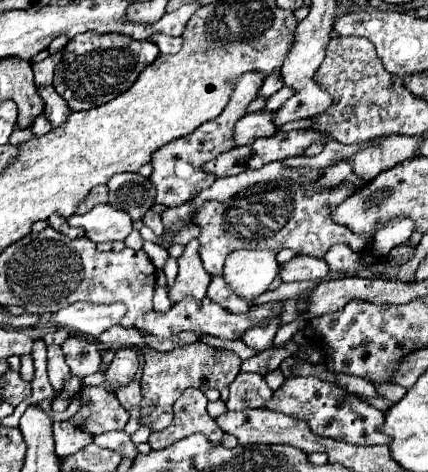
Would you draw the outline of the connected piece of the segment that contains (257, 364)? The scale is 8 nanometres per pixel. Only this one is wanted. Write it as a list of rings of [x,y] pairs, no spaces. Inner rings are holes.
[[[284,348],[267,349],[250,359],[242,361],[241,371],[244,372],[257,372],[261,375],[266,375],[267,373],[279,368],[280,363],[287,357],[297,356],[299,351],[291,352]]]

